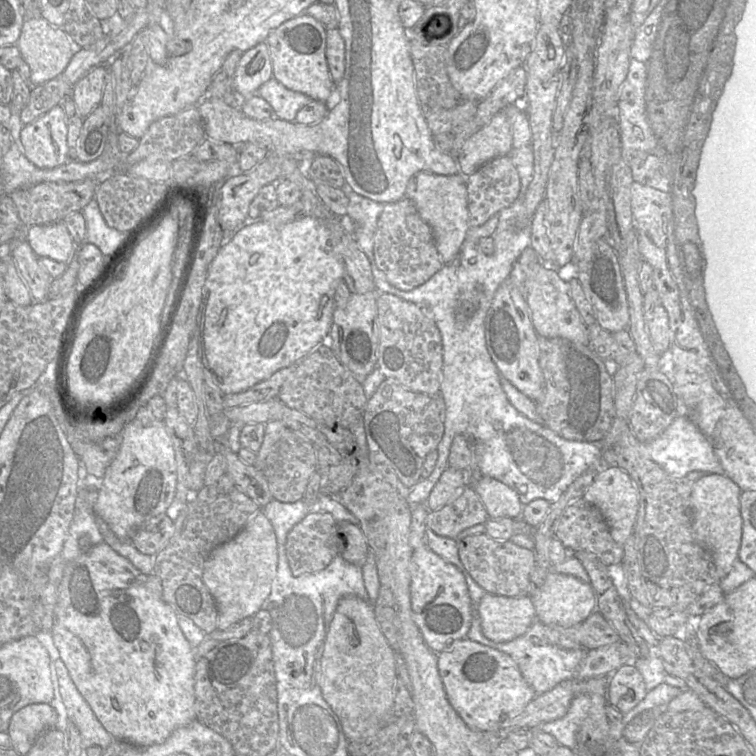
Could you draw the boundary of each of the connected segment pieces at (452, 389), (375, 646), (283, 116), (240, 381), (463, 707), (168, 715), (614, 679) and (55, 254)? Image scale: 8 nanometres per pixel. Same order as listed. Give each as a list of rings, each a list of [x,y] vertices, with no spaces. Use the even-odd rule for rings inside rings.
[[[347,184],[342,190],[349,198],[347,215],[342,217],[352,225],[352,233],[367,255],[375,290],[393,294],[431,311],[432,319],[441,334],[443,365],[438,393],[443,396],[446,406],[444,433],[436,449],[438,460],[433,472],[428,478],[421,478],[413,488],[406,490],[408,504],[413,507],[426,503],[440,476],[448,467],[451,444],[459,434],[467,437],[469,449],[470,443],[483,445],[480,461],[482,475],[499,480],[513,489],[523,506],[535,499],[544,499],[549,503],[557,501],[584,471],[600,465],[602,451],[600,443],[564,439],[544,424],[538,424],[521,414],[507,398],[500,382],[500,373],[488,352],[485,337],[487,312],[497,289],[507,281],[515,262],[524,250],[513,260],[507,260],[505,256],[494,256],[494,253],[485,255],[480,251],[479,240],[492,236],[497,228],[497,213],[481,226],[468,229],[459,252],[459,266],[446,263],[424,283],[411,290],[400,290],[387,281],[374,260],[373,237],[385,204],[353,192]],[[465,298],[470,299],[474,310],[462,322],[457,319],[457,311]]]
[[[353,595],[342,597],[324,640],[318,685],[323,698],[338,717],[348,741],[366,740],[386,723],[394,703],[394,683],[397,677],[395,654],[379,629],[372,603]]]
[[[274,77],[265,82],[256,94],[266,100],[281,120],[294,122],[297,112],[312,99],[300,92],[289,90]]]
[[[303,216],[291,222],[273,225],[262,220],[248,220],[235,231],[230,240],[221,246],[218,254],[208,269],[208,275],[203,287],[202,302],[197,316],[198,345],[201,368],[204,381],[215,384],[224,395],[244,392],[257,383],[268,379],[277,370],[289,366],[306,353],[328,333],[332,322],[334,290],[338,280],[343,279],[343,261],[338,253],[338,245],[334,246],[331,233],[325,220],[314,216]]]
[[[468,638],[453,641],[439,653],[437,667],[449,703],[474,731],[495,728],[520,713],[537,695],[508,654]]]
[[[102,542],[91,546],[88,551],[82,553],[78,558],[65,564],[62,580],[58,587],[51,634],[53,643],[59,652],[59,659],[65,665],[70,678],[89,704],[97,719],[114,739],[126,740],[146,748],[154,744],[163,743],[175,729],[188,725],[196,719],[194,693],[195,650],[190,646],[180,629],[175,611],[163,599],[160,579],[154,574],[146,575],[140,572],[128,559],[119,555],[107,543]]]
[[[623,665],[609,678],[607,702],[625,714],[642,701],[647,692],[641,672],[634,665]]]
[[[63,222],[27,227],[25,240],[38,258],[49,258],[65,264],[72,258],[76,247]]]

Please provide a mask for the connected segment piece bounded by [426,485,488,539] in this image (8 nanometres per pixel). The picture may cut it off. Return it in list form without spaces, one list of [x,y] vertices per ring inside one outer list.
[[[465,486],[449,503],[429,511],[426,525],[435,534],[456,539],[463,530],[486,522],[487,511],[472,486]]]

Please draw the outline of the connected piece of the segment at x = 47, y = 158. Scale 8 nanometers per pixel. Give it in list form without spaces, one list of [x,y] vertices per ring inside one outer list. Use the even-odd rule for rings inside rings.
[[[61,104],[24,125],[20,133],[21,149],[38,168],[55,168],[69,161],[68,128]]]

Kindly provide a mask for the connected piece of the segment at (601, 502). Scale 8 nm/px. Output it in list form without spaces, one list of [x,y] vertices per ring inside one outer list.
[[[604,466],[583,494],[583,499],[599,509],[609,526],[611,537],[623,545],[633,533],[639,508],[637,489],[630,476],[617,466]]]

